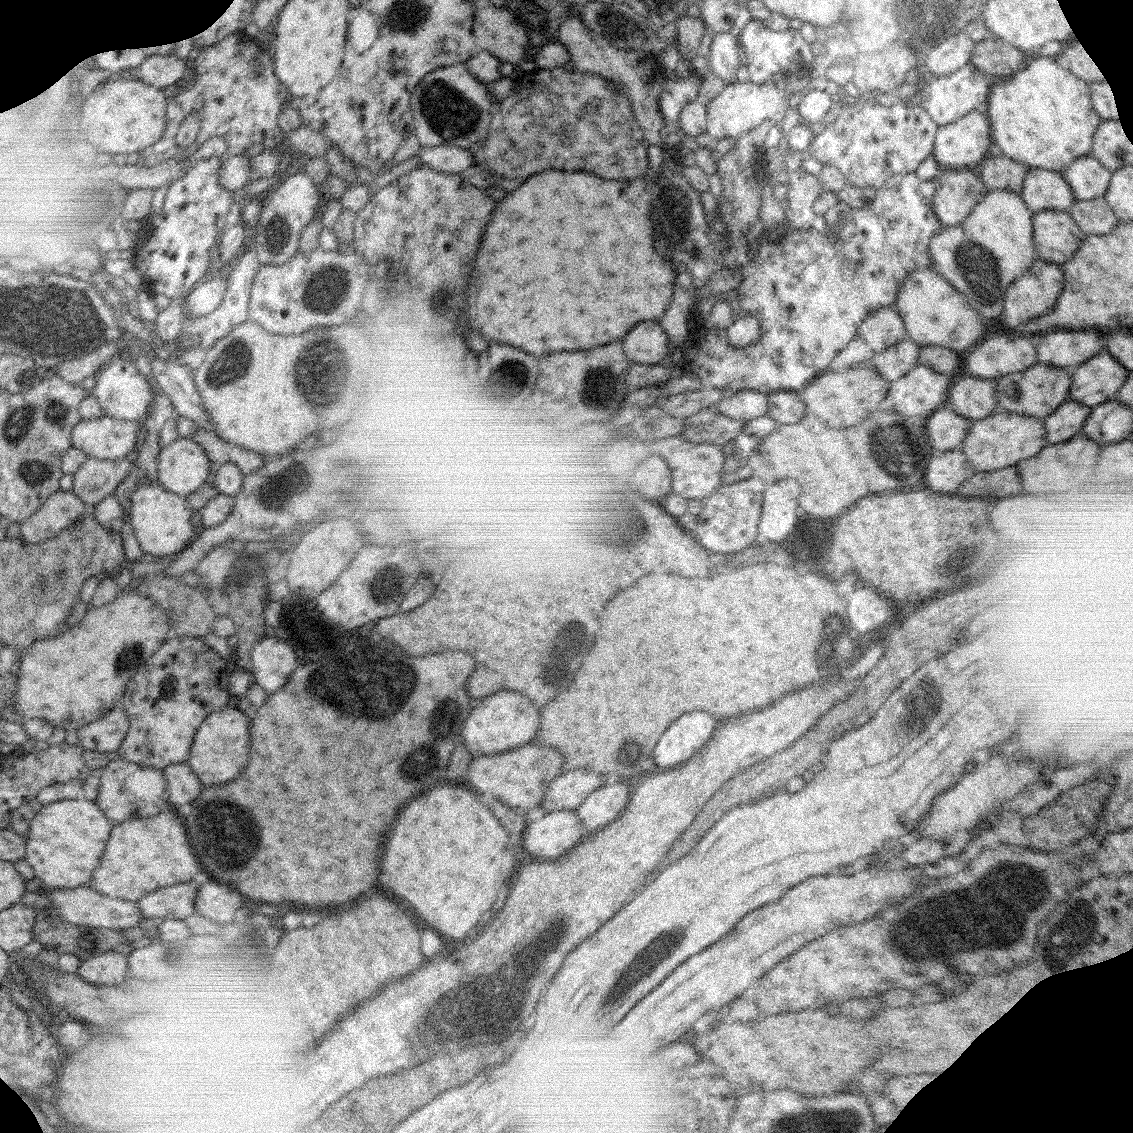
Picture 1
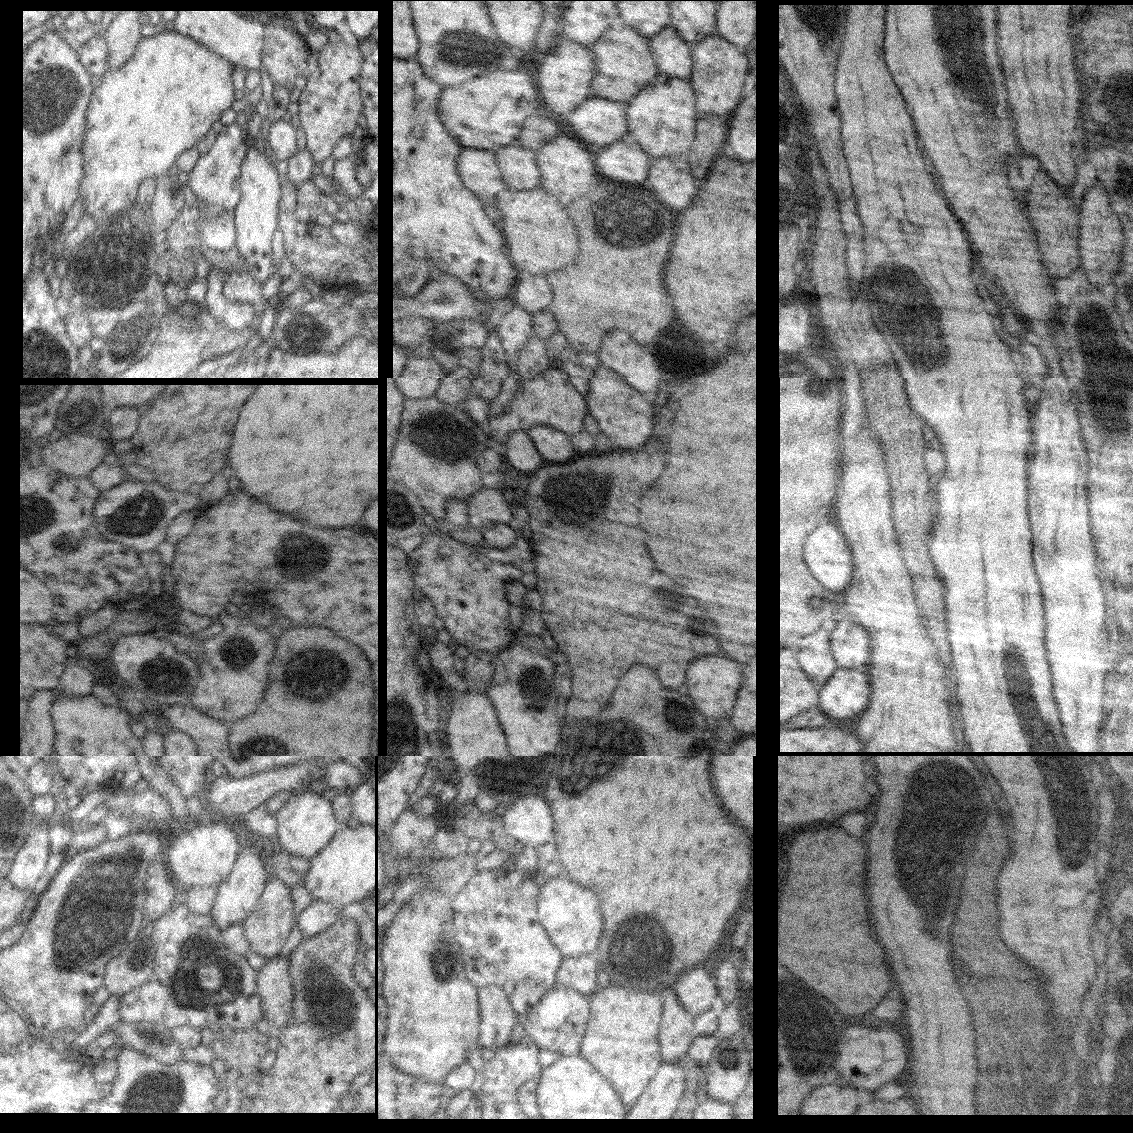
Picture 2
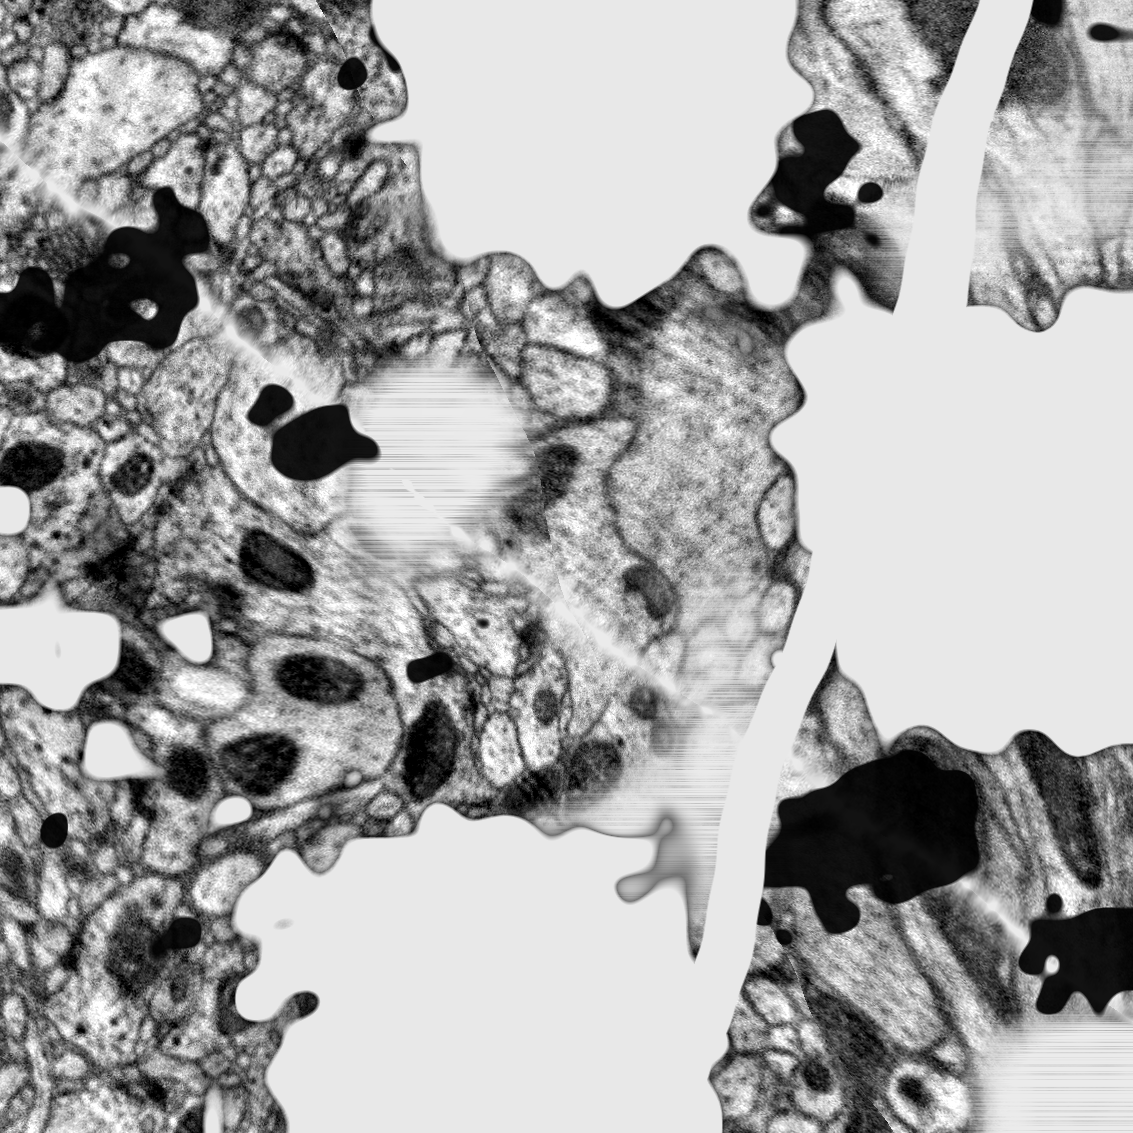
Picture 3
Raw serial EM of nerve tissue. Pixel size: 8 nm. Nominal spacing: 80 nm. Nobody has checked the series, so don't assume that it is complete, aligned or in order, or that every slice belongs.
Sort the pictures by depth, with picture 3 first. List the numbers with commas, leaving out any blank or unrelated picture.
3, 2, 1

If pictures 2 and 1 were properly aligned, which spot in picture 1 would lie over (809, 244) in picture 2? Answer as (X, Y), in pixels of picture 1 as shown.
(942, 600)

